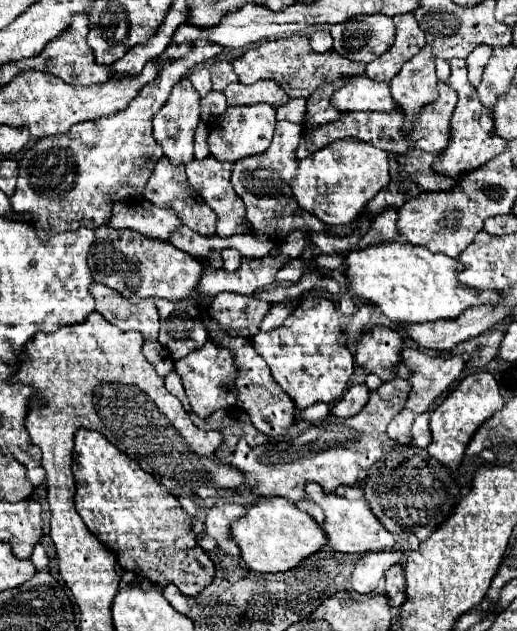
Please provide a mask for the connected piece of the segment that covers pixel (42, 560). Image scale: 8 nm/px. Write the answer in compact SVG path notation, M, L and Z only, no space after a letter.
M40 543L34 547L34 553L32 553L30 559L34 561L34 565L36 565L38 571L44 571L48 567L48 557L46 557L46 551L44 551L44 547Z

